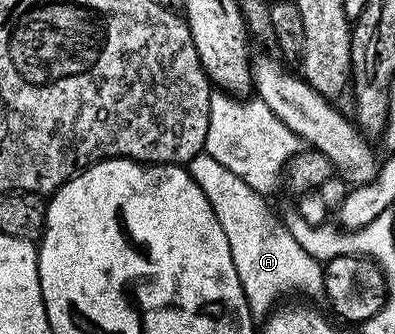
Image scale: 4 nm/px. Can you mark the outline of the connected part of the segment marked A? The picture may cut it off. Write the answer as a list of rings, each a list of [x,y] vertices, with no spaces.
[[[206,154],[194,156],[189,171],[205,198],[209,198],[209,206],[213,206],[225,238],[229,238],[233,266],[237,266],[237,278],[241,278],[241,290],[245,290],[252,316],[263,318],[272,311],[271,292],[287,292],[290,288],[299,292],[323,292],[324,265],[301,248],[280,217],[267,209],[263,201],[266,199],[260,193],[254,192],[233,170],[225,170],[221,162]]]

